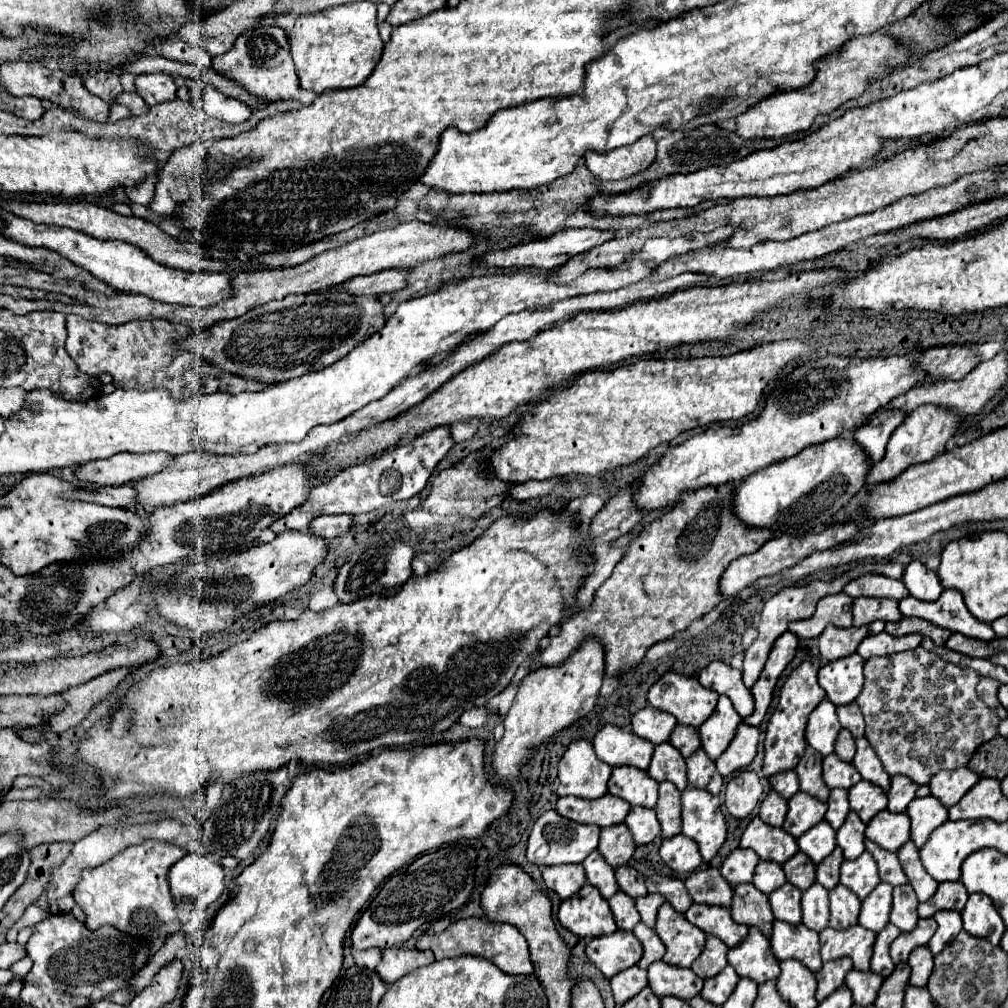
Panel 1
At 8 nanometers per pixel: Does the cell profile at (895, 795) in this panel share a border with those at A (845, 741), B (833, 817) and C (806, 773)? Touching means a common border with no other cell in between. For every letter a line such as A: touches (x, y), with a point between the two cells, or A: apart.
A: apart
B: apart
C: apart

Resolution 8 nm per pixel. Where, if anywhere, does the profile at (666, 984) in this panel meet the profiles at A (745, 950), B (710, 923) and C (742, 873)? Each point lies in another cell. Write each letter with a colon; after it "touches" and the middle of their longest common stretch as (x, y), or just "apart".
A: apart
B: apart
C: apart

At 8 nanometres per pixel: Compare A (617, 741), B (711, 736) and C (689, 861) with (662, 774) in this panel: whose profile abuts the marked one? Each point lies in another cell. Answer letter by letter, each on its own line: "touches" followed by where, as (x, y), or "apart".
A: touches (651, 759)
B: apart
C: apart

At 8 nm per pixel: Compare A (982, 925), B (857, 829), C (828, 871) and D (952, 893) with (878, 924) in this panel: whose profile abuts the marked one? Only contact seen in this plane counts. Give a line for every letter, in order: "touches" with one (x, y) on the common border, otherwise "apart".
A: apart
B: apart
C: apart
D: apart

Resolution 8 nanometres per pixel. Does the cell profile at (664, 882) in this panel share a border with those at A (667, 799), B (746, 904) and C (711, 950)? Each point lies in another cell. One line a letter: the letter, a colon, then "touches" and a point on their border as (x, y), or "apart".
A: apart
B: apart
C: apart

